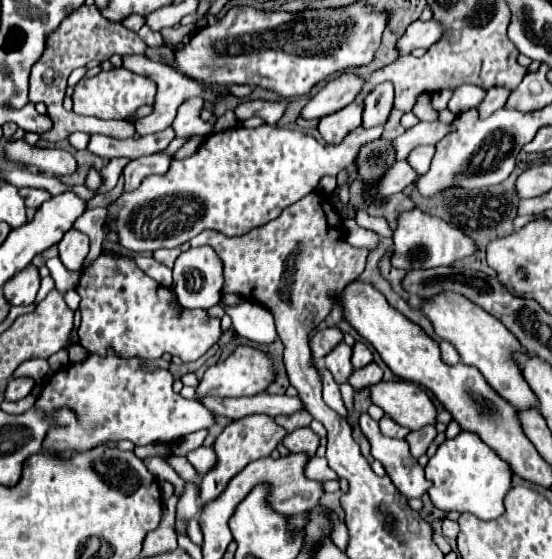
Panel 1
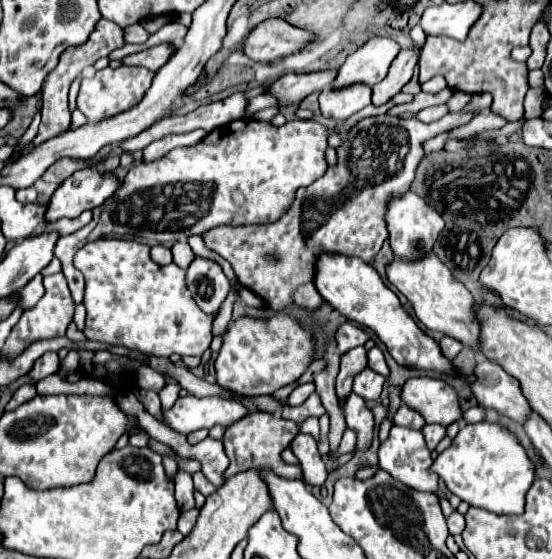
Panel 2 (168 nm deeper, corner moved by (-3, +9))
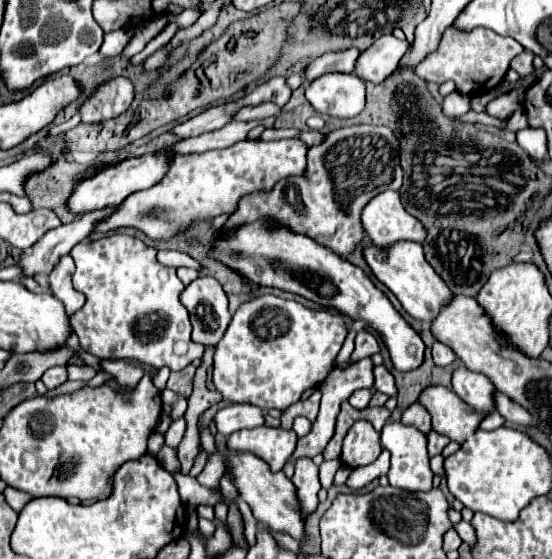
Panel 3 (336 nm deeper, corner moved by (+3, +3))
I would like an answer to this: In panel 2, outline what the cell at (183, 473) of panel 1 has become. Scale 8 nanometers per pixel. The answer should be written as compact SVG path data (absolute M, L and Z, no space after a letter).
M195 473L195 475L193 475L193 481L195 481L195 489L197 489L199 493L203 493L205 497L209 497L209 495L213 495L213 493L217 491L217 487L211 485L211 483L205 479L203 473Z

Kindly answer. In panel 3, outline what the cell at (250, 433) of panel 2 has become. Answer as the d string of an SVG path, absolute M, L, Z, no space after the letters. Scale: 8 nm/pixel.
M261 425L257 429L243 429L235 431L227 437L227 449L229 451L241 451L241 453L253 453L259 459L263 459L273 473L279 473L285 465L285 461L291 457L297 445L295 431L287 429L275 429Z

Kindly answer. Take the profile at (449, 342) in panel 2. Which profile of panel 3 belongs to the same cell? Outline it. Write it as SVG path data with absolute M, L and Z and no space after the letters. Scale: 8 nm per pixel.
M435 341L435 345L433 345L433 361L435 361L437 365L449 365L449 363L453 363L453 359L455 359L453 349L447 347L447 345L441 343L441 341Z

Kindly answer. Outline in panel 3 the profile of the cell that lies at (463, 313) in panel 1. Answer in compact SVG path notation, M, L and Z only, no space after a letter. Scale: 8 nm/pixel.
M413 241L395 243L393 249L381 249L381 247L367 247L363 251L367 265L375 273L375 277L401 301L403 309L417 321L431 323L439 311L453 299L453 293L449 291L447 283L433 271L433 267L425 261L423 247Z

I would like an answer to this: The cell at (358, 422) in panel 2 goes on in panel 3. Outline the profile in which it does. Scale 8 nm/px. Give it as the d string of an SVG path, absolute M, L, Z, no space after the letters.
M357 421L351 425L343 439L343 453L341 461L355 469L359 465L373 463L381 453L381 441L379 433L373 429L369 421Z

